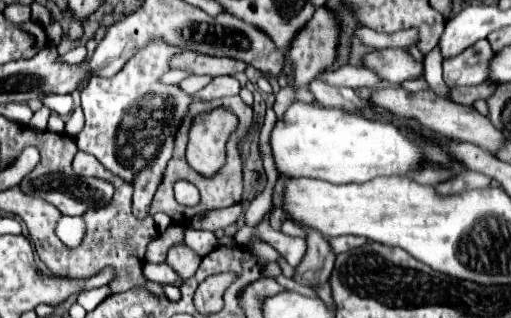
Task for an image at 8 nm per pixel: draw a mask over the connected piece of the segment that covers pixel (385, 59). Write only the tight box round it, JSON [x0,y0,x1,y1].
[362,49,422,85]

